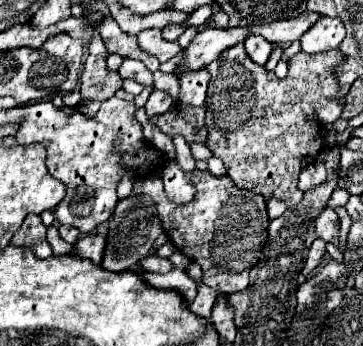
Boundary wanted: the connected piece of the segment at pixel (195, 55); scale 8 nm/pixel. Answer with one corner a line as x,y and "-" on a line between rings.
207,28
199,32
191,44
185,50
183,60
177,66
177,72
187,70
199,70
205,68
209,62
213,62
225,48
231,48
237,42
243,42
249,34
249,28
231,28
231,30
219,30
219,28

